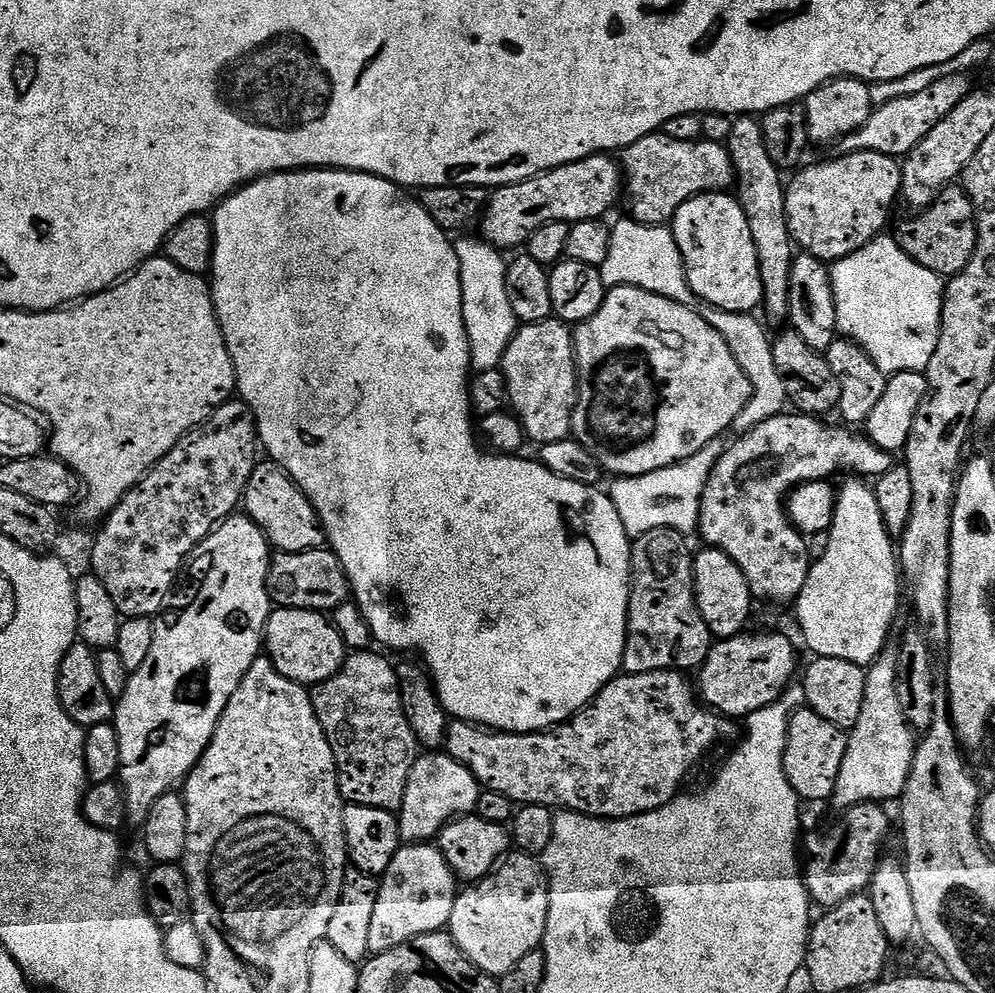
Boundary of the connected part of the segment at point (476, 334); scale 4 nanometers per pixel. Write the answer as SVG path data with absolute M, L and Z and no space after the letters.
M468 238L457 239L455 246L458 254L458 266L460 267L460 281L462 282L462 318L470 342L470 358L476 372L494 370L503 365L506 346L510 346L518 327L514 306L510 306L510 298L506 294L506 274L508 273L509 261L504 260L505 253L501 249L492 247L483 238L464 239Z

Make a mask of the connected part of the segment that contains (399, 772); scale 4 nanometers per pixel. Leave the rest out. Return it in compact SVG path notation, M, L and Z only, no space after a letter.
M356 650L345 655L344 664L326 682L315 685L310 695L314 714L322 722L322 730L334 750L336 774L340 778L340 799L348 804L381 808L393 814L399 813L402 798L410 778L410 770L418 755L418 745L410 722L402 710L402 694L398 690L396 664L373 650Z

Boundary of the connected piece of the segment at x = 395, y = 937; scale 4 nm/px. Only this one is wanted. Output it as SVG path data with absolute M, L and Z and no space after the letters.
M405 843L379 881L378 903L370 926L370 953L394 950L394 946L402 946L422 934L447 929L458 895L458 881L435 843Z

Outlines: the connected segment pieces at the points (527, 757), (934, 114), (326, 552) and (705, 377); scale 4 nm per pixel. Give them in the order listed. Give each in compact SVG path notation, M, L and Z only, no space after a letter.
M662 670L661 672L651 672L650 674L627 674L617 675L616 679L606 685L595 701L577 712L571 720L557 724L554 728L549 728L547 732L497 732L495 730L482 730L479 724L468 724L465 720L453 719L448 725L448 733L442 745L443 751L448 753L454 762L462 762L470 774L484 790L498 790L498 794L506 794L513 804L523 806L525 804L537 804L546 806L553 810L567 810L569 812L581 812L584 816L598 816L601 820L625 820L631 816L641 816L647 812L658 810L666 806L671 800L677 799L681 795L680 787L684 784L684 779L692 772L692 767L715 746L719 740L724 740L732 732L733 721L709 710L698 699L697 689L687 680L685 673L680 670Z
M952 72L942 74L934 86L929 86L927 90L922 90L918 94L910 94L910 98L894 98L894 102L886 102L873 107L868 121L858 130L854 130L850 135L839 141L838 148L841 153L849 152L877 152L887 156L903 158L966 98L972 91L974 84L967 79L969 77L962 72Z
M325 546L305 552L276 552L268 561L268 593L278 608L305 608L331 613L349 599L348 575L331 548Z
M613 287L605 295L602 306L598 306L598 314L575 325L574 339L576 342L578 395L576 409L572 415L572 436L582 446L586 446L586 450L590 450L590 454L594 454L594 458L600 463L601 469L605 473L613 472L611 475L616 478L650 474L654 470L677 464L698 454L711 440L721 439L725 435L723 432L735 425L738 414L742 414L746 402L752 396L750 378L746 378L746 374L742 374L742 366L738 366L734 354L730 354L730 346L726 346L722 334L718 334L718 330L714 330L714 326L710 326L694 310L690 310L670 298L662 298L658 294L647 292L641 288Z

